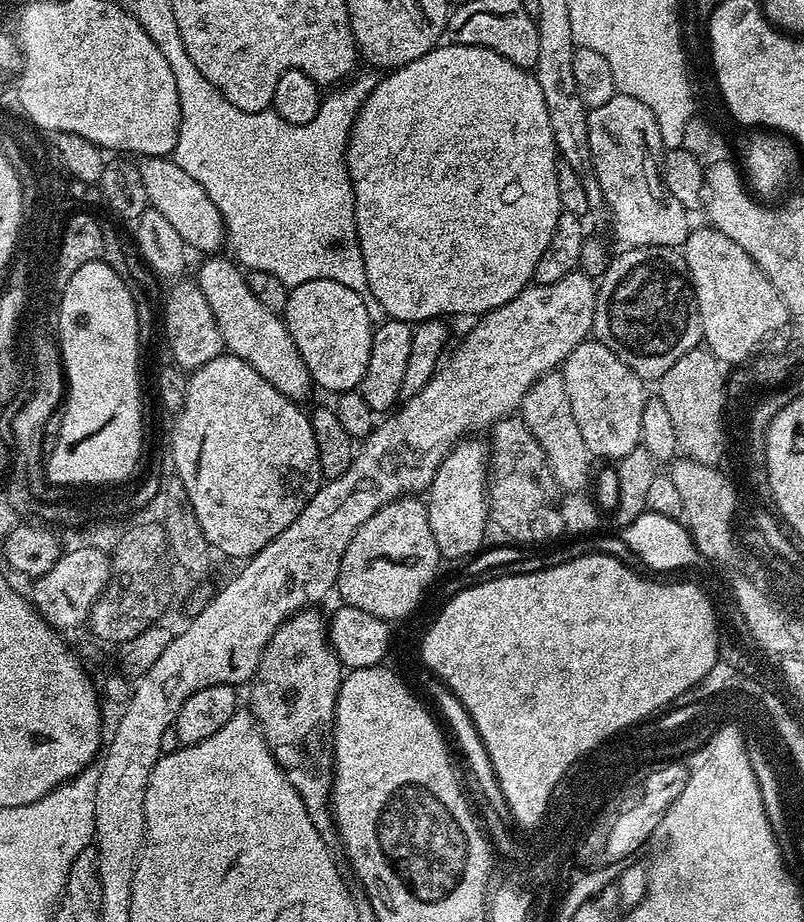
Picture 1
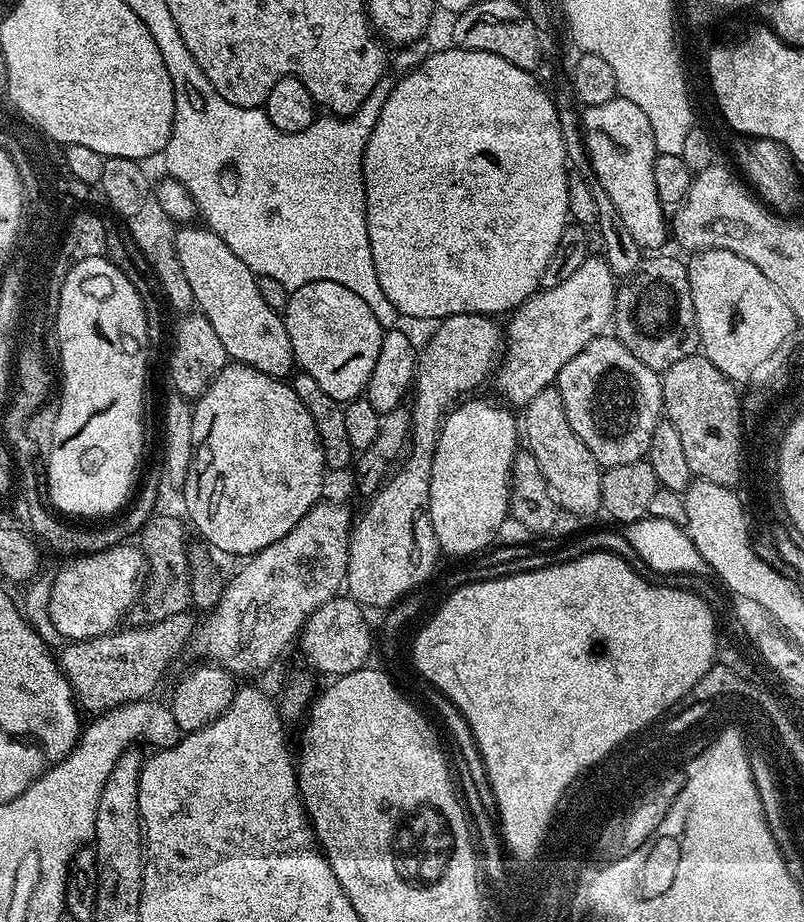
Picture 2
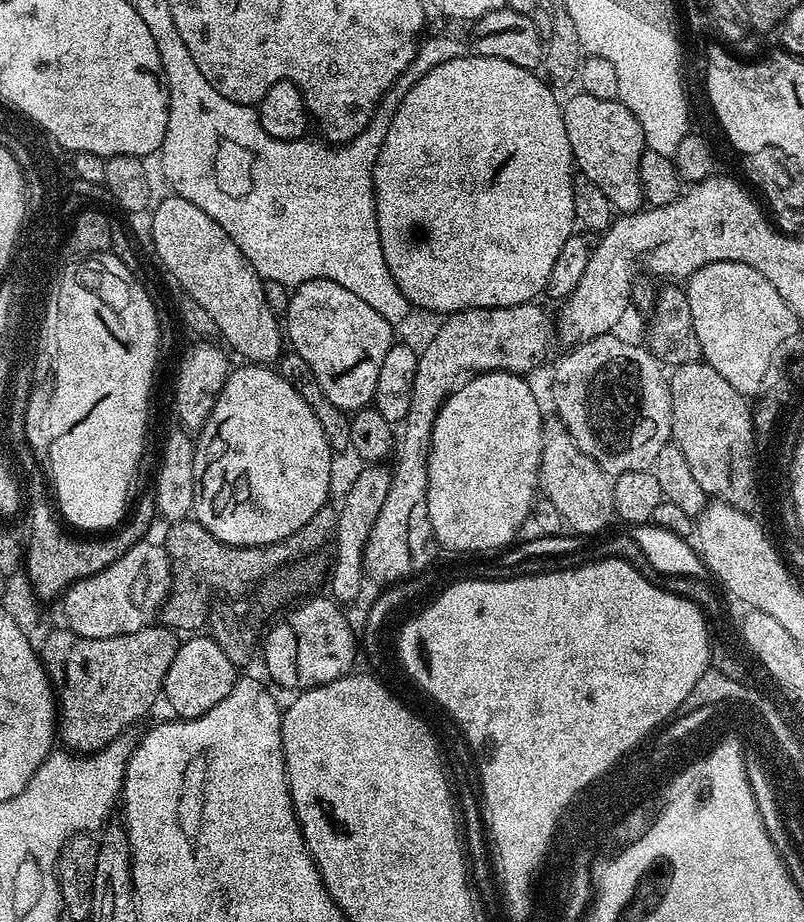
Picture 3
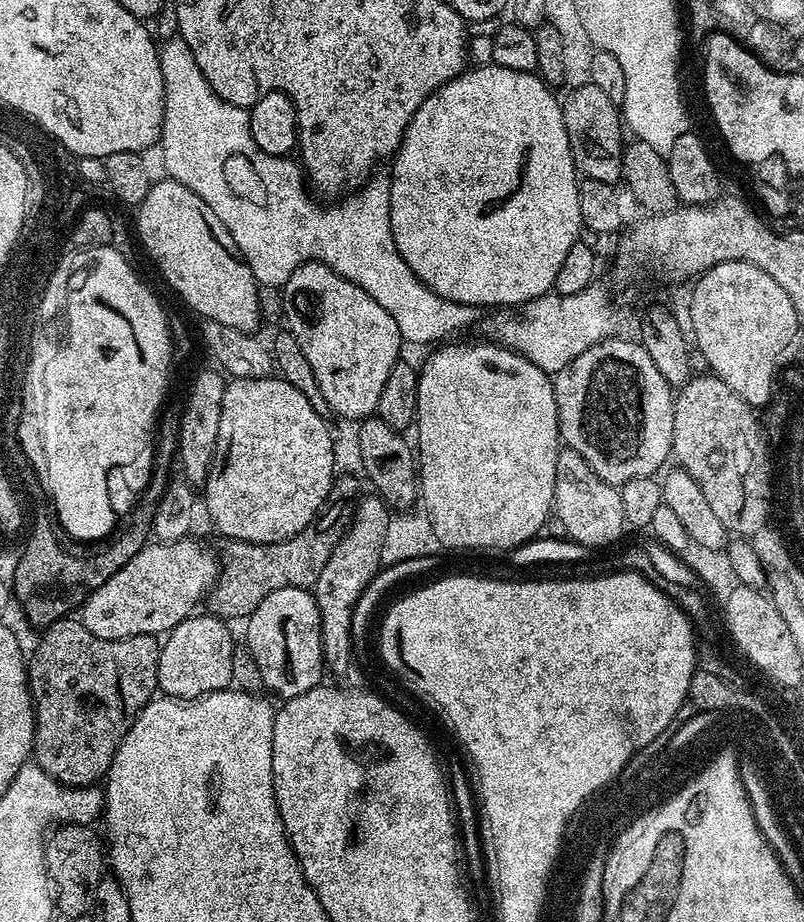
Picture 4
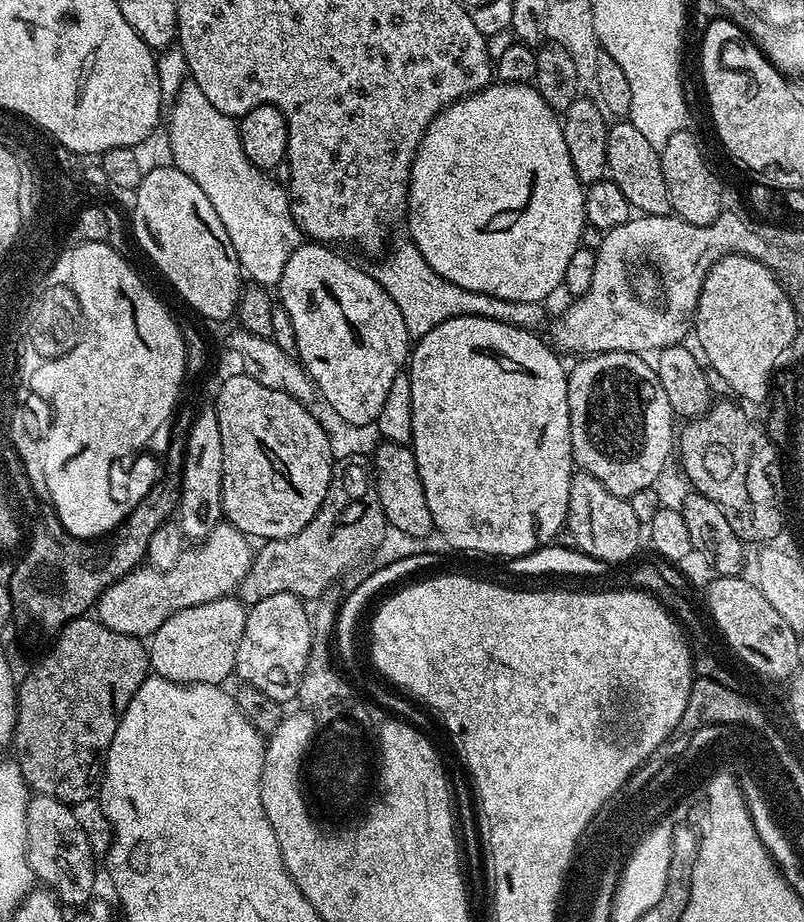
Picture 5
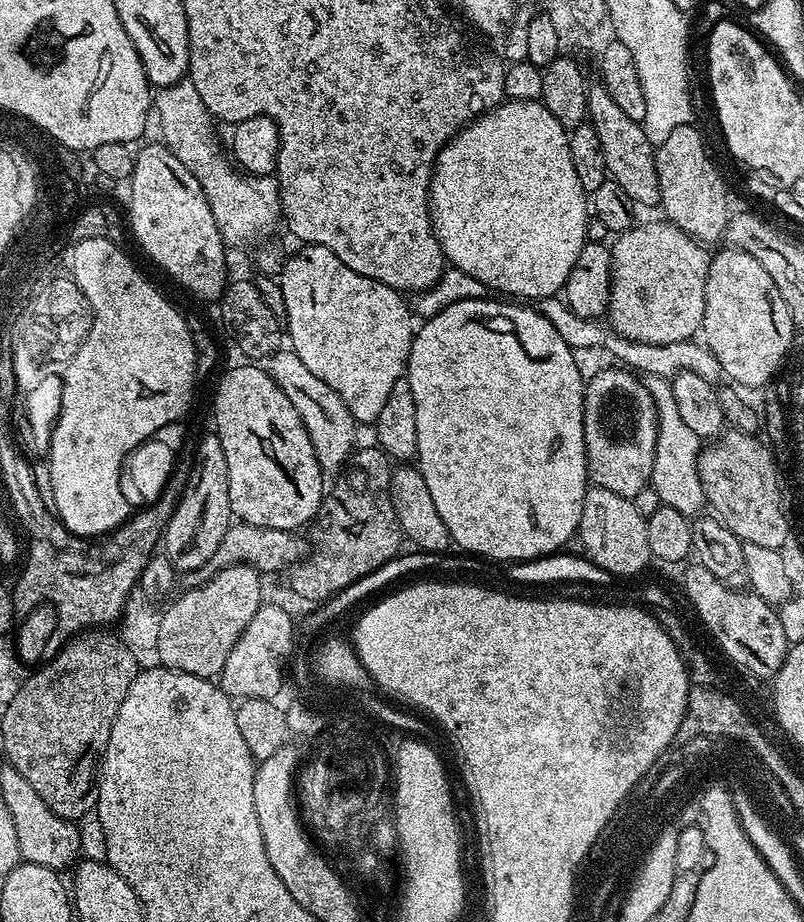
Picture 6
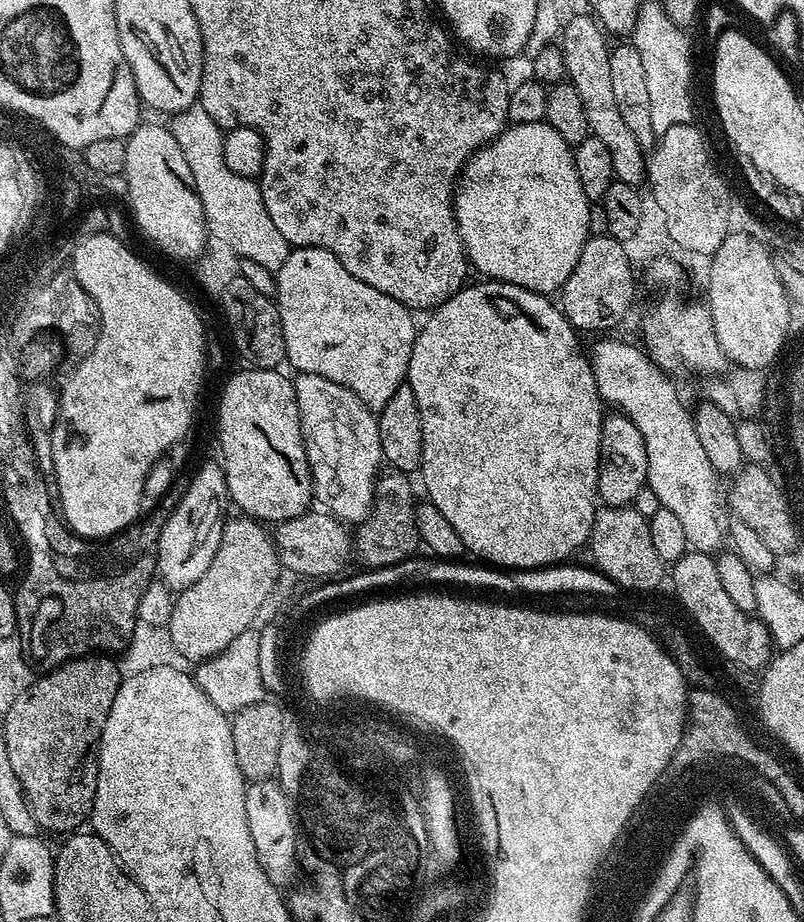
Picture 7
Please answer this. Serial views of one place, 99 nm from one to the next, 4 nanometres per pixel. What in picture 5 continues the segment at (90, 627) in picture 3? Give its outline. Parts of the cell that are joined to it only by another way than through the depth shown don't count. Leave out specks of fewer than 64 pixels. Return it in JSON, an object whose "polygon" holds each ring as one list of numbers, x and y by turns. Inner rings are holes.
{"polygon":[[216,524,214,530,210,530,208,539,185,547,168,572,141,566,112,583,97,600,94,608,96,618,115,633,151,637,166,622,166,618,178,611,232,596,239,589,246,570,250,570,253,555,254,544,249,537,243,536,233,524]]}

